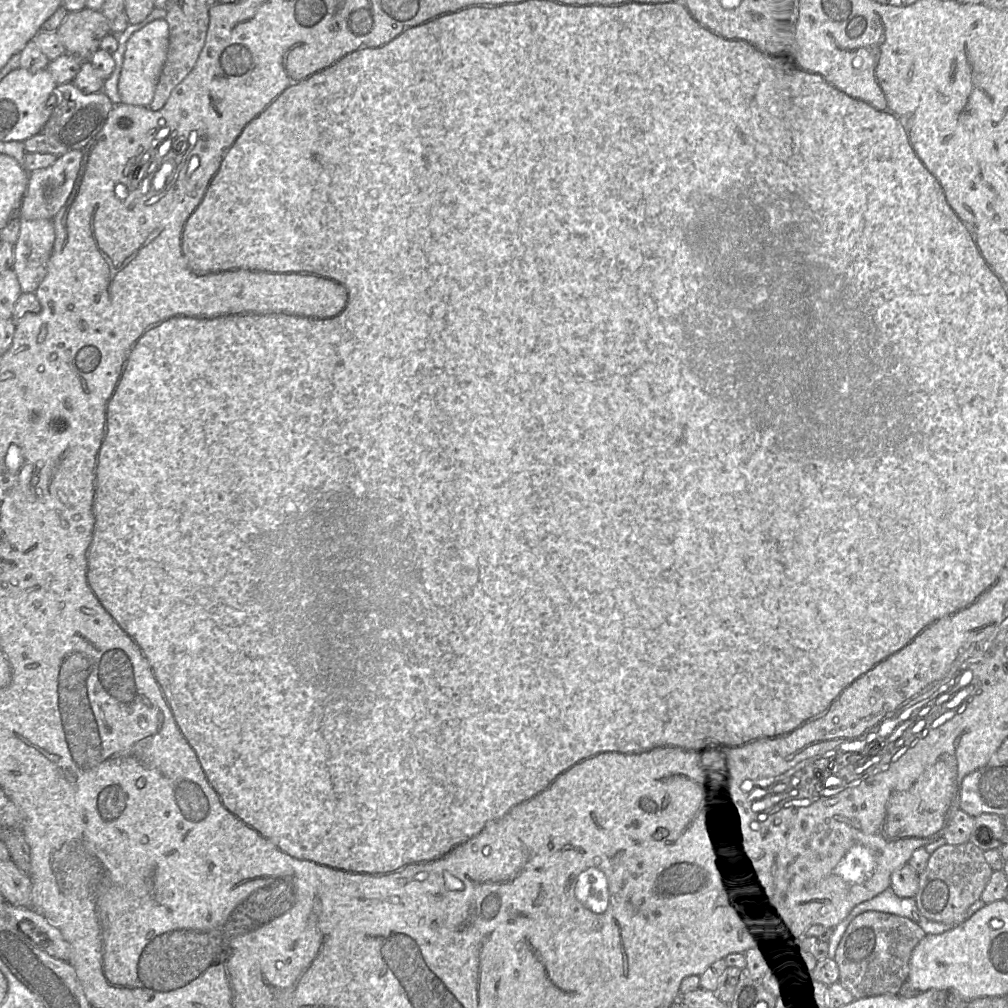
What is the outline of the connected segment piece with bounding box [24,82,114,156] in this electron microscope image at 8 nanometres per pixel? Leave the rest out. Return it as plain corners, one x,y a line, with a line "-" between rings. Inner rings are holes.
72,82
56,86
57,104
48,121
36,135
24,141
26,152
50,153
61,156
69,151
83,149
102,129
114,104
103,92
83,93

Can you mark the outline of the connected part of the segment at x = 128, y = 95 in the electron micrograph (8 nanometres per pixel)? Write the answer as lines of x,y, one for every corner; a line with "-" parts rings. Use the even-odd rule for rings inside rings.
166,19
152,21
129,38
118,83
121,103
149,107
167,58
168,48
169,25

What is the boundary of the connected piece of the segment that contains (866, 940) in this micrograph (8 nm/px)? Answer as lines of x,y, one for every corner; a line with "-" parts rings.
877,911
859,914
845,930
835,952
839,982
855,999
898,995
909,976
912,952
925,936
922,928
908,918

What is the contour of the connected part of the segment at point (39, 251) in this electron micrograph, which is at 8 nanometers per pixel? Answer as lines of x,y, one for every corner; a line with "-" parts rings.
53,219
22,220
18,239
14,244
14,271
22,293
35,293
48,272
48,262
55,242

